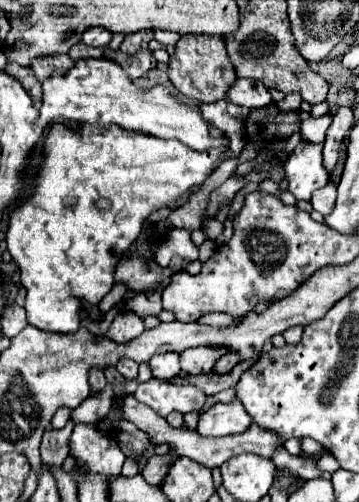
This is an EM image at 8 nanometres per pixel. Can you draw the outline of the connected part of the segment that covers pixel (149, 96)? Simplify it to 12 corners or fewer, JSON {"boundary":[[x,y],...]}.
{"boundary":[[107,58],[45,78],[39,126],[117,124],[217,146],[199,106]]}

